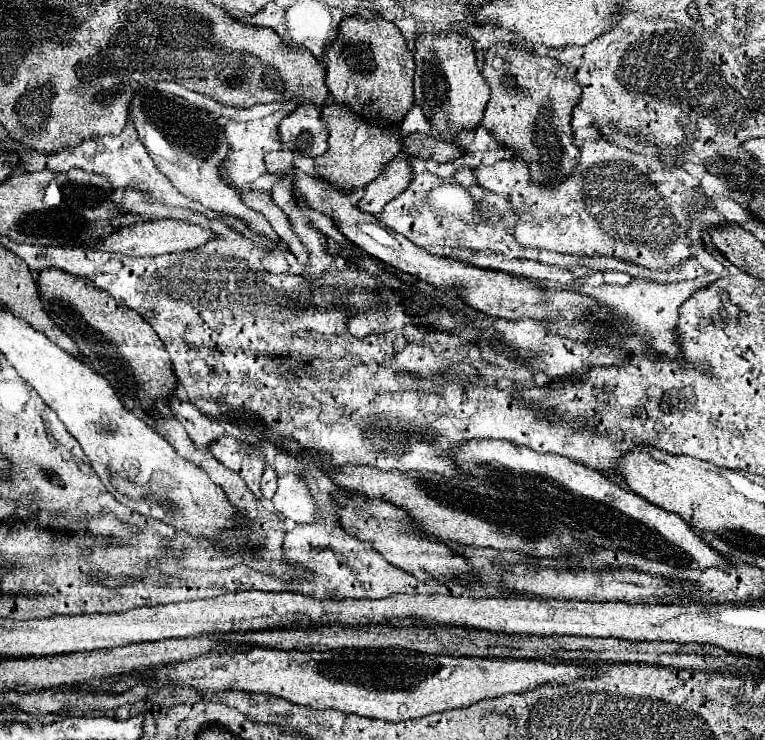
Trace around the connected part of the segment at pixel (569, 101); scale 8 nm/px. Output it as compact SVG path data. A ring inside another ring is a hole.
M513 40L497 42L485 52L485 80L491 88L491 98L485 108L483 126L491 130L501 144L511 146L521 160L531 162L531 180L543 184L559 184L565 180L579 162L579 150L573 144L571 132L571 110L579 102L581 86L563 68L563 62L555 62L555 58L549 56L537 56Z

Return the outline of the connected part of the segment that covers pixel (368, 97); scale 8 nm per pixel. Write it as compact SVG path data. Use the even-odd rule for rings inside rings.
M371 14L371 18L343 18L335 42L327 46L327 88L335 102L347 102L351 110L367 114L367 118L389 118L389 122L395 120L399 124L413 104L413 52L395 22L381 14Z

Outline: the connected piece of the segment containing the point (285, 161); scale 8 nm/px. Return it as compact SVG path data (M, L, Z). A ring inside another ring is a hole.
M277 150L265 154L265 166L269 172L287 172L293 168L293 152L291 150Z

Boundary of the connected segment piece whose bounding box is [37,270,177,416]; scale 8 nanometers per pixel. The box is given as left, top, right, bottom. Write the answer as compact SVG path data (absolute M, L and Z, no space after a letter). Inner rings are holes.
M41 270L37 290L49 318L79 346L85 362L111 382L127 410L141 416L171 394L177 378L169 354L139 312L119 304L103 290L95 290L91 282L61 270Z

